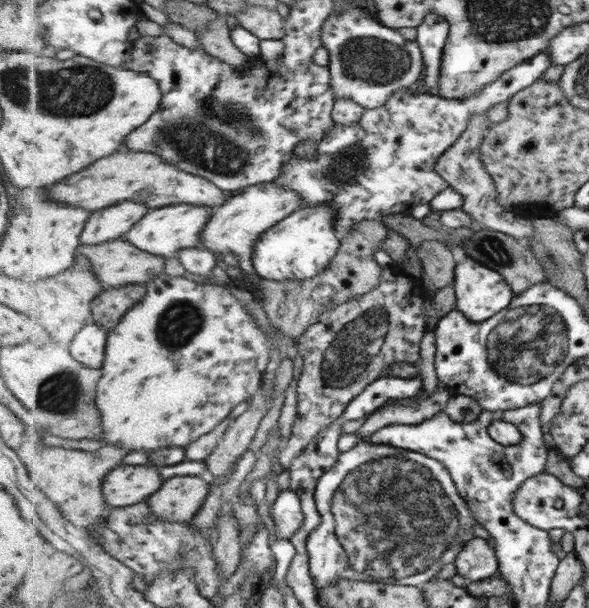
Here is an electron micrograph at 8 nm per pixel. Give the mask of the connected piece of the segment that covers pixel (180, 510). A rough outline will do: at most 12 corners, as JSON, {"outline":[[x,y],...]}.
{"outline":[[175,476],[147,502],[156,518],[188,523],[207,503],[203,476]]}

